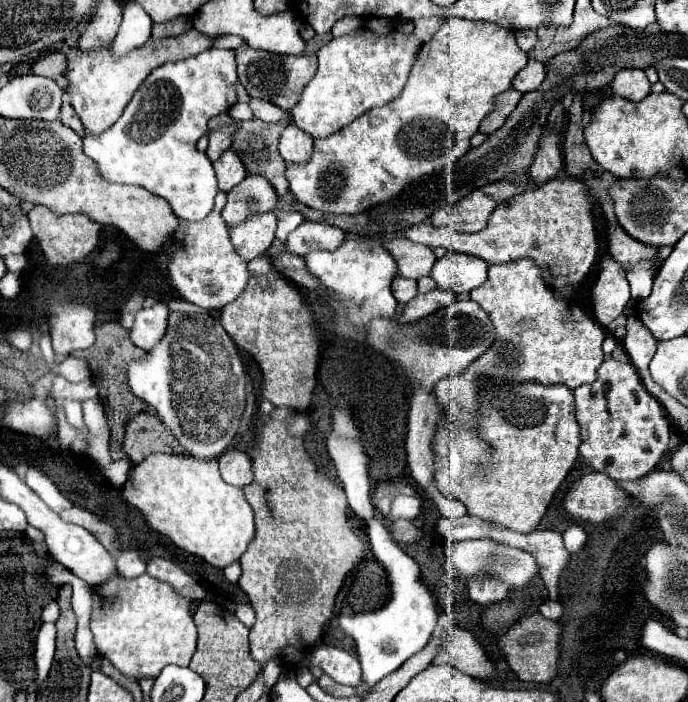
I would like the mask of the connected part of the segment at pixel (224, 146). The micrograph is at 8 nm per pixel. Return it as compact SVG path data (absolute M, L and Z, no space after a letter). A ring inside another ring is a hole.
M233 126L229 128L221 128L217 132L209 132L209 148L207 148L207 158L211 162L215 162L225 150L229 150L231 146L231 132L235 132Z

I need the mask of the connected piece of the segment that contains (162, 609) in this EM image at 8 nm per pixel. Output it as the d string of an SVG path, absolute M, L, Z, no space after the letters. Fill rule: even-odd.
M147 574L127 580L113 576L93 592L91 632L97 652L111 660L125 676L135 680L157 678L167 664L189 666L197 646L197 628L191 618L191 604L177 592Z

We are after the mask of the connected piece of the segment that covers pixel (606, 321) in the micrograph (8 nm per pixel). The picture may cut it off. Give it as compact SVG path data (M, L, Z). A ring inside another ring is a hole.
M609 256L603 258L591 292L591 304L597 322L609 326L619 314L623 314L629 300L629 282L621 264Z

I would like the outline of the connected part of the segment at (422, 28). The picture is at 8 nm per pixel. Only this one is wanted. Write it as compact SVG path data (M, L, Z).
M421 18L415 22L415 36L425 42L425 40L431 40L433 34L441 28L441 24L445 22L445 18Z

